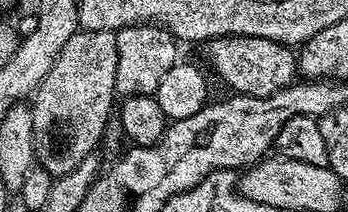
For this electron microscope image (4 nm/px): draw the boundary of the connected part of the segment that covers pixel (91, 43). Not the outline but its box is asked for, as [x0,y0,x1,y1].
[29,29,117,176]

